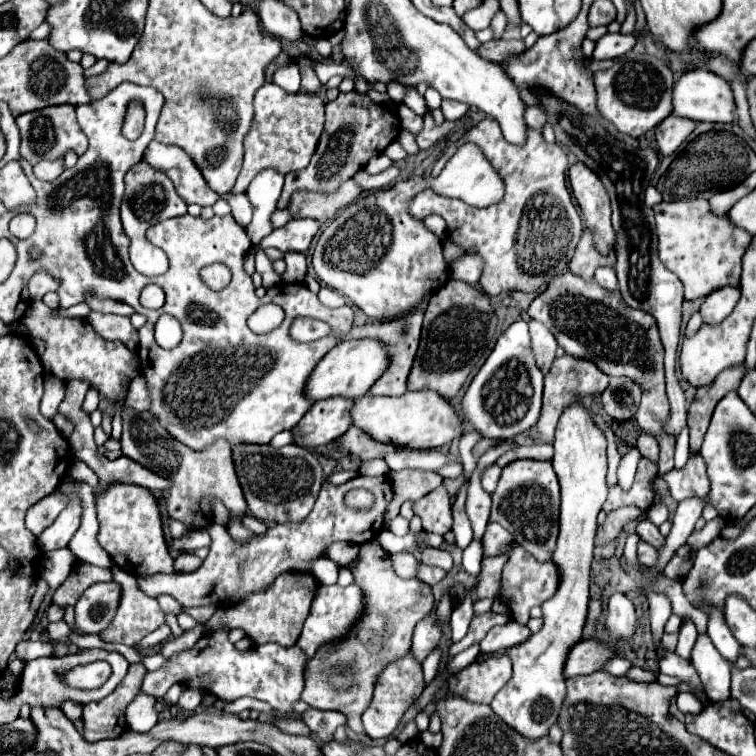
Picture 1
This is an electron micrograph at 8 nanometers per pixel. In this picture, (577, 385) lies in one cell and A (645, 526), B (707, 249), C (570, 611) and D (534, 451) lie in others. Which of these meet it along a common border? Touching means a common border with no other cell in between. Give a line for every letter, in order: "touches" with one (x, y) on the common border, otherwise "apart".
A: apart
B: apart
C: touches (560, 416)
D: touches (533, 443)

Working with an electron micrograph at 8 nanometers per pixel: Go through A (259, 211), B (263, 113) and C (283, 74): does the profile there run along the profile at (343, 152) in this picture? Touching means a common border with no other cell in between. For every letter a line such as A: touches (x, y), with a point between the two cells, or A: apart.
A: touches (280, 192)
B: touches (317, 143)
C: apart

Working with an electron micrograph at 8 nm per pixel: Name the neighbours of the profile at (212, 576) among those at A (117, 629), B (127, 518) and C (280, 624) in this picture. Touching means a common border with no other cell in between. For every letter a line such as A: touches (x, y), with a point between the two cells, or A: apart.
A: touches (141, 590)
B: touches (155, 573)
C: touches (271, 582)

